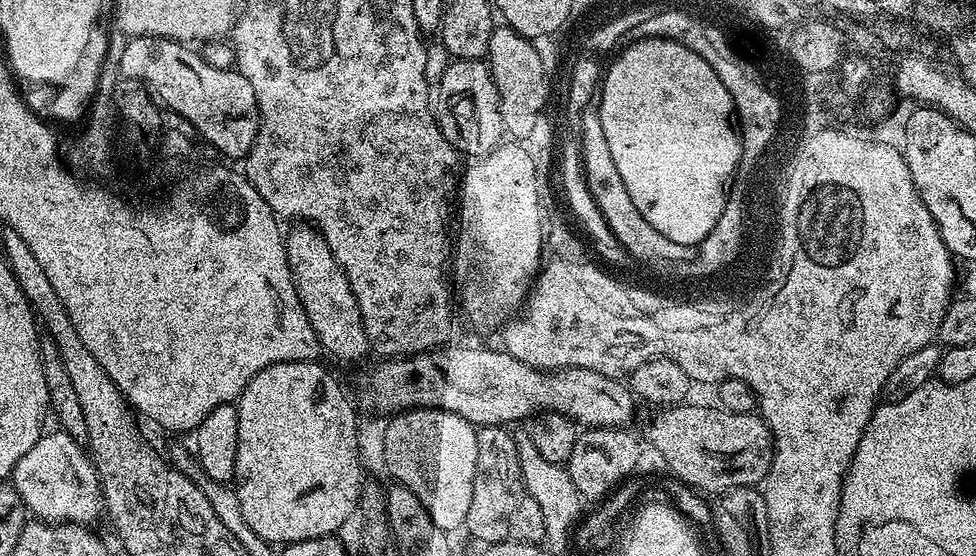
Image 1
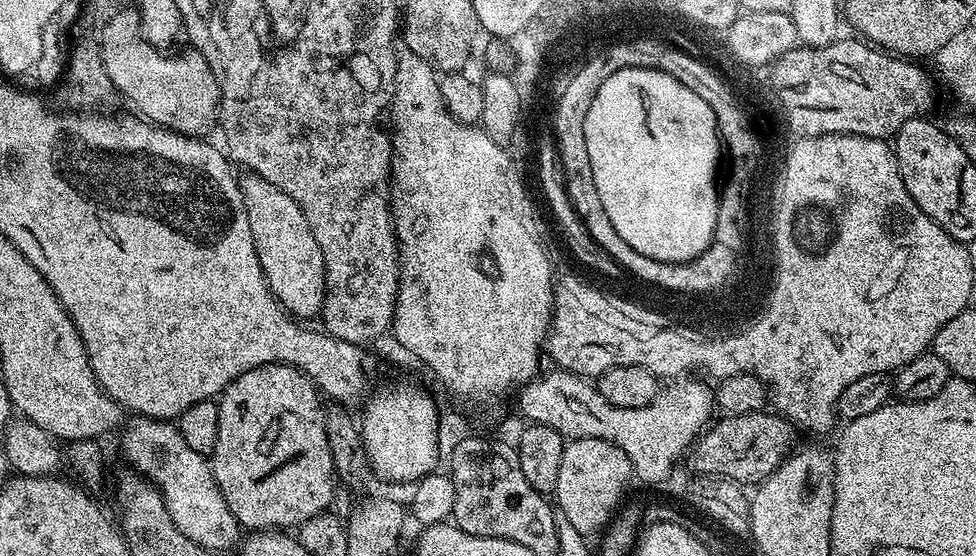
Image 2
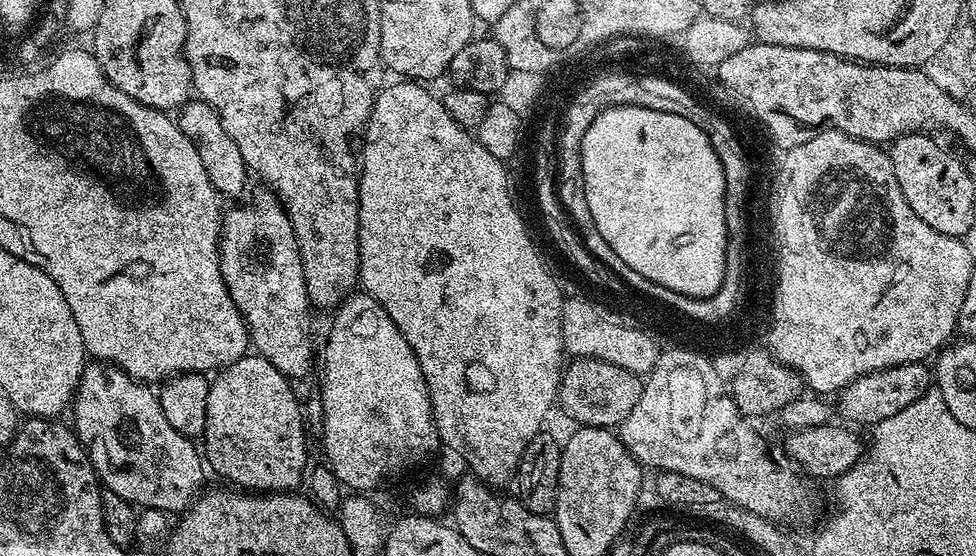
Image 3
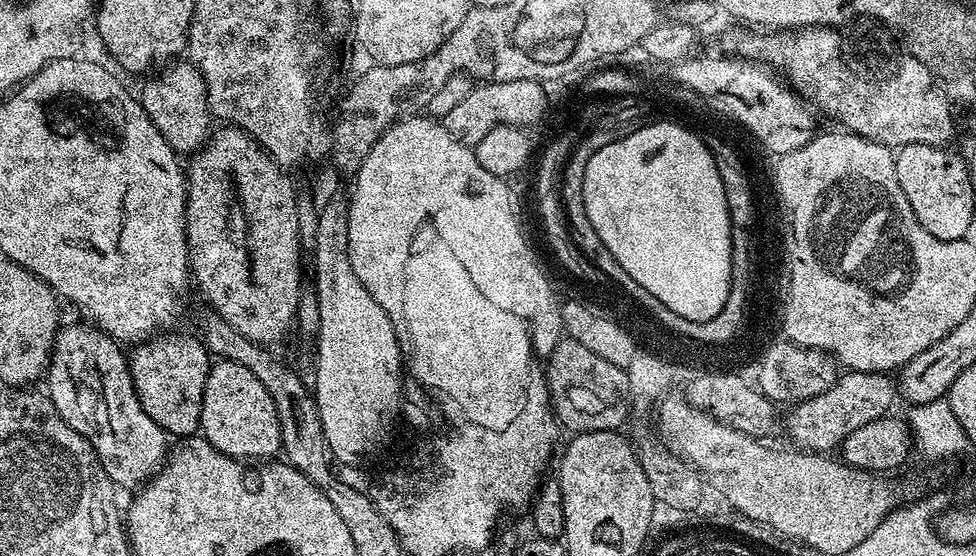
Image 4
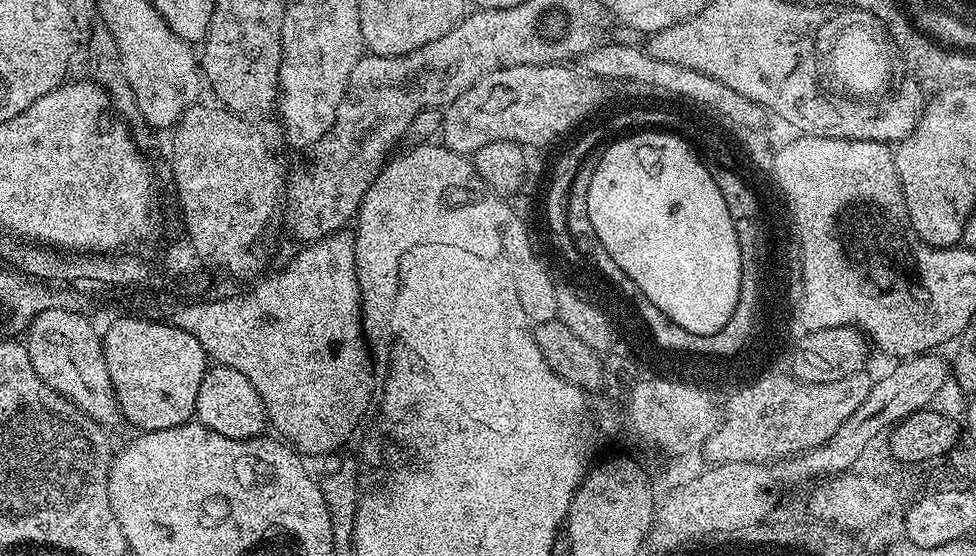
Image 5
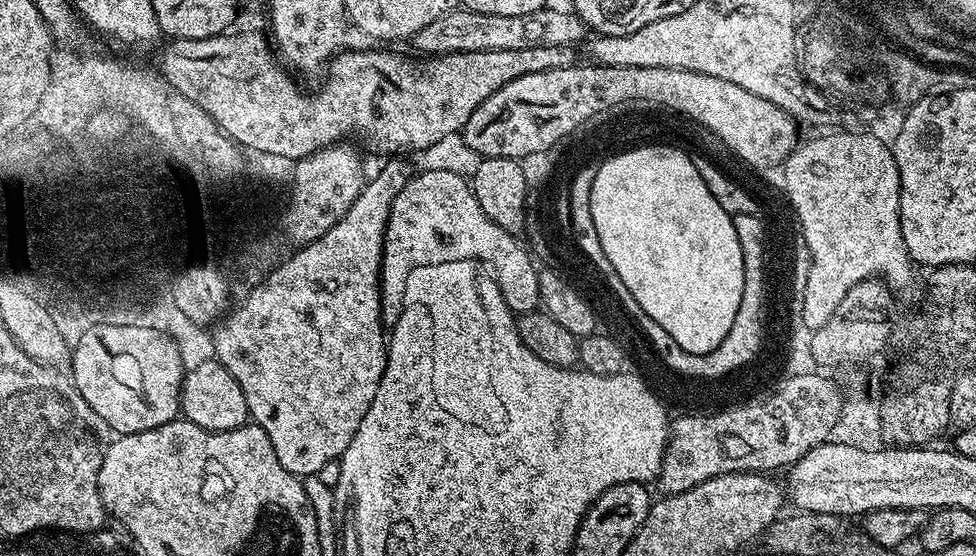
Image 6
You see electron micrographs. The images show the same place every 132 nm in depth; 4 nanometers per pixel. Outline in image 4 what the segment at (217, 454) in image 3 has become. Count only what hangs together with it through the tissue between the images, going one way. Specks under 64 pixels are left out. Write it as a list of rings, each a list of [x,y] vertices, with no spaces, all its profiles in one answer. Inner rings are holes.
[[[221,359],[213,363],[208,369],[206,378],[206,390],[202,394],[202,414],[200,415],[200,432],[203,439],[209,440],[222,454],[233,456],[235,460],[245,462],[268,462],[272,456],[281,451],[280,423],[278,422],[278,410],[274,406],[274,398],[266,391],[266,386],[233,360]]]

